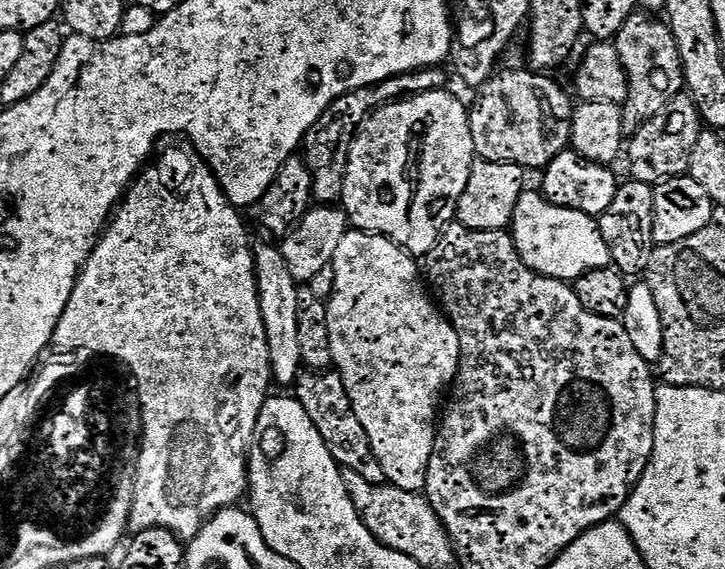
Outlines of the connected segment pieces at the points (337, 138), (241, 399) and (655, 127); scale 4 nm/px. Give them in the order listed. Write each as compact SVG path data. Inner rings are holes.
M424 70L409 72L407 76L392 76L389 80L347 92L342 98L326 106L318 122L314 122L314 126L310 126L310 130L305 134L302 145L302 159L307 165L308 174L312 179L312 190L317 201L327 201L324 199L327 198L328 191L332 191L332 194L339 193L343 184L344 164L341 162L347 161L348 145L351 144L353 138L353 133L347 132L344 128L349 128L349 130L359 128L365 117L386 103L399 101L409 94L423 94L429 89L439 89L442 82L438 73L439 71L436 70Z
M195 155L192 156L176 156L173 160L164 160L157 168L149 167L143 175L132 181L126 195L107 221L102 235L97 239L96 247L88 255L88 261L80 269L82 282L76 282L78 290L73 290L74 298L69 298L66 302L68 314L66 318L62 318L62 326L56 327L60 342L114 344L114 354L131 365L136 380L139 380L140 395L143 396L147 435L141 461L143 473L133 482L132 512L128 514L127 523L132 525L135 533L147 528L165 528L184 542L195 538L205 521L211 519L216 512L233 507L238 501L236 499L242 494L245 495L248 486L248 449L252 443L252 435L256 432L258 414L270 395L268 383L273 383L274 380L268 363L267 336L264 333L263 312L259 308L255 262L253 249L250 244L248 246L248 232L240 221L241 213L229 204L216 177L207 167L198 163ZM143 502L143 519L136 523L142 512Z
M676 98L669 103L654 118L650 118L639 128L631 133L626 144L626 156L632 163L631 179L641 180L644 184L653 186L671 180L673 176L683 176L687 173L690 162L690 150L694 150L694 142L698 142L702 131L700 113L696 111L696 105L691 99Z

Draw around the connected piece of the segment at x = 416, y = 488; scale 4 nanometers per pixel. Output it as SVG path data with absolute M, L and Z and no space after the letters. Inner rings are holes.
M348 231L342 238L342 242L338 242L338 250L334 250L334 258L330 265L330 276L331 272L332 297L326 300L329 330L328 350L331 363L334 365L335 371L339 373L342 383L344 383L354 414L361 423L362 429L368 435L368 444L372 447L374 455L377 456L377 460L382 466L385 481L407 492L420 492L428 476L428 463L434 455L438 409L441 407L446 385L455 377L456 369L459 367L460 343L458 342L458 336L452 329L451 324L448 323L444 313L440 311L426 291L417 261L392 240L387 240L384 236L377 236L375 232Z

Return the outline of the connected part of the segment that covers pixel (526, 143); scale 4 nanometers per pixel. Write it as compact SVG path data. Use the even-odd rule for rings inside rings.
M497 71L478 89L468 113L469 130L479 159L517 164L525 170L543 170L558 153L569 147L574 104L548 77L551 75L527 71Z

